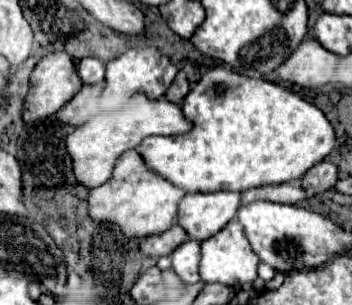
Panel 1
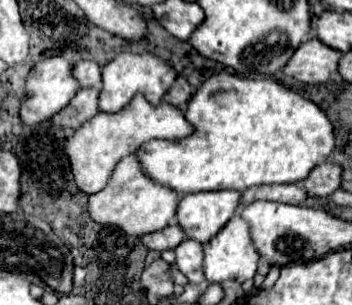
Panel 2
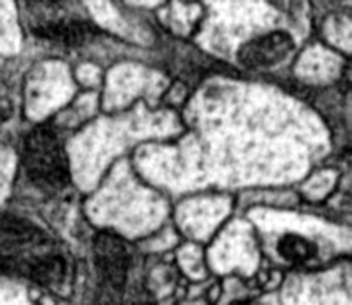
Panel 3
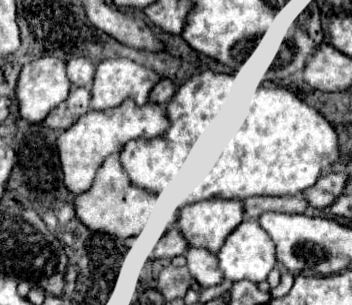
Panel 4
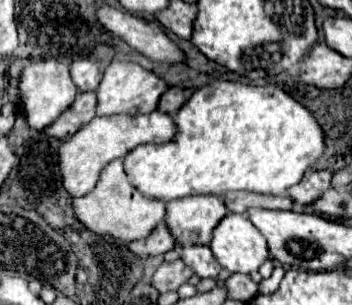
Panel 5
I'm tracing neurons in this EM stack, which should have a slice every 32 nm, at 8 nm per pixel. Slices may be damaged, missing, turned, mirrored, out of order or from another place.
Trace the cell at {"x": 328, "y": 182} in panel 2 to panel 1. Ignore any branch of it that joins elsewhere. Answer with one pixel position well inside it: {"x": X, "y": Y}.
{"x": 322, "y": 177}

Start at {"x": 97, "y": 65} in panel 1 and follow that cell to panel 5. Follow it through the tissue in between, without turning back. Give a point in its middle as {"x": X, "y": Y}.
{"x": 86, "y": 75}

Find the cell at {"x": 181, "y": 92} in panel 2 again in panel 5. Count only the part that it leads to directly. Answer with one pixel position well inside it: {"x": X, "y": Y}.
{"x": 175, "y": 98}

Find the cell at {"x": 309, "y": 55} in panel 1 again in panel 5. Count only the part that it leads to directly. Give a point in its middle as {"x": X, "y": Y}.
{"x": 324, "y": 69}

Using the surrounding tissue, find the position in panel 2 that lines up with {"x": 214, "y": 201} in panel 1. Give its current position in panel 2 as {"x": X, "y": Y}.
{"x": 216, "y": 199}

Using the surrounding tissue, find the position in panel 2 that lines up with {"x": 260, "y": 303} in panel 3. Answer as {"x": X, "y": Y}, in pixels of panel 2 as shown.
{"x": 258, "y": 303}

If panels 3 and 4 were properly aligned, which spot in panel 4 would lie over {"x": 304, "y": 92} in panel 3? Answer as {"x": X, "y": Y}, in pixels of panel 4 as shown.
{"x": 313, "y": 96}

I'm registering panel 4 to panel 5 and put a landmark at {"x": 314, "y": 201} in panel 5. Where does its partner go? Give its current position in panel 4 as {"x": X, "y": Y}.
{"x": 326, "y": 204}

